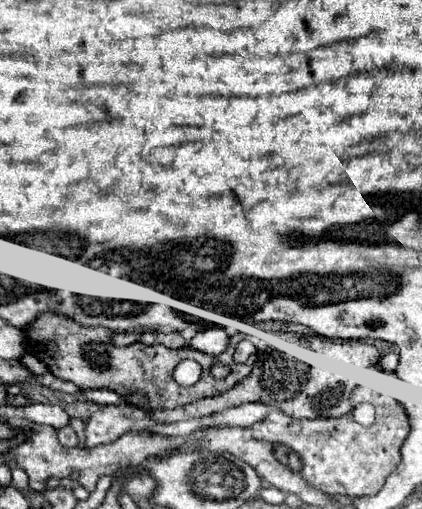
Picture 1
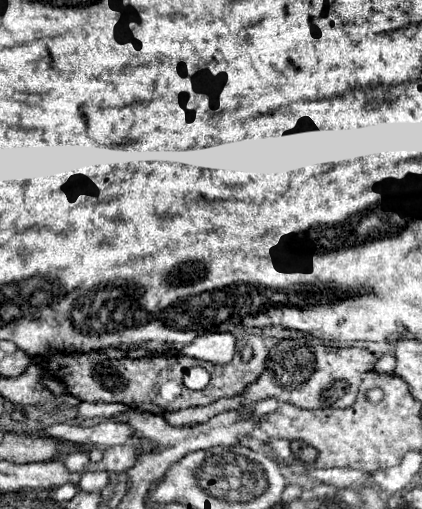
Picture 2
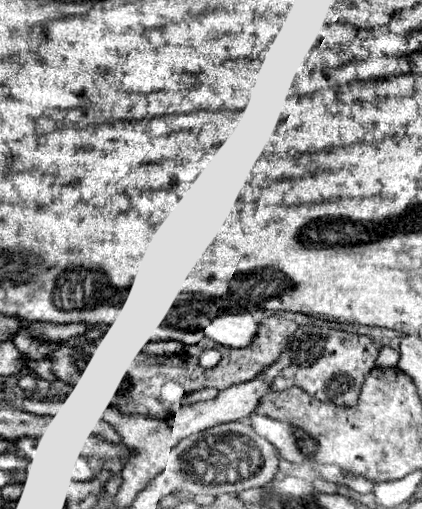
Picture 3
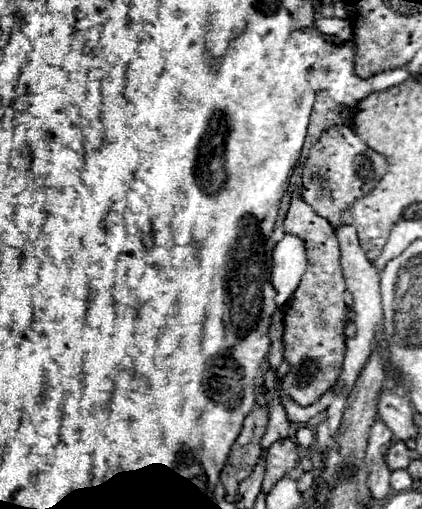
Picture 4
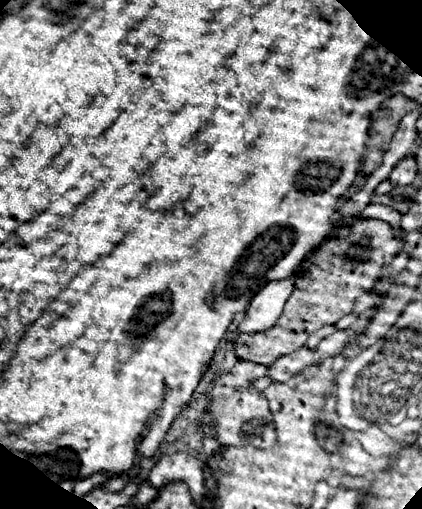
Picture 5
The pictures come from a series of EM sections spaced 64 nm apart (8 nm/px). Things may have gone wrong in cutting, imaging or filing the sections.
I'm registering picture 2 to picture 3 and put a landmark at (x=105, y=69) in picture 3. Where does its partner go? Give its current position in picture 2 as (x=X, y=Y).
(x=103, y=70)

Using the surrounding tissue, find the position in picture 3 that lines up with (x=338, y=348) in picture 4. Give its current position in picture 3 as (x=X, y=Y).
(x=152, y=414)

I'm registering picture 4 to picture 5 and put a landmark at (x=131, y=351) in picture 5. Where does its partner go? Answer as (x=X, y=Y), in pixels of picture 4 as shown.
(x=227, y=131)

